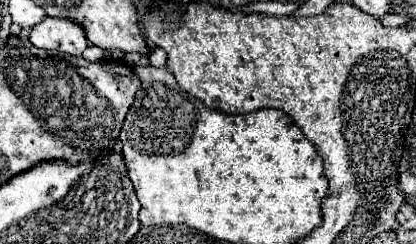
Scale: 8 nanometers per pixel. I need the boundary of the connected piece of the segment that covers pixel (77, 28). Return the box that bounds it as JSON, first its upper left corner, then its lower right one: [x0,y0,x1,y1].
[29,16,89,56]

